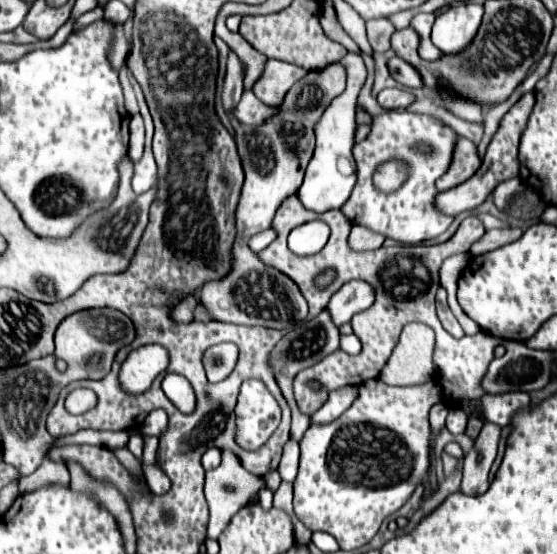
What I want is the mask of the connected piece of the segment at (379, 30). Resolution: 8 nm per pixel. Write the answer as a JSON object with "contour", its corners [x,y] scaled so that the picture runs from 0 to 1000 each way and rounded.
{"contour":[[[666,34],[655,42],[659,49],[659,67],[662,67],[662,78],[670,85],[688,85],[688,81],[698,81],[698,67],[702,60],[709,56],[709,49],[695,38],[695,34]]]}

